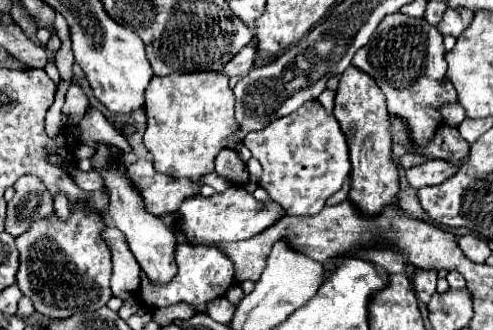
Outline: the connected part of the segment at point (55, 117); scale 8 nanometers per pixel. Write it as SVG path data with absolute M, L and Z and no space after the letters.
M61 80L58 86L52 109L46 115L46 131L48 131L48 135L56 135L60 131L60 127L64 127L64 123L62 123L62 105L64 105L69 86L70 82L65 80Z

